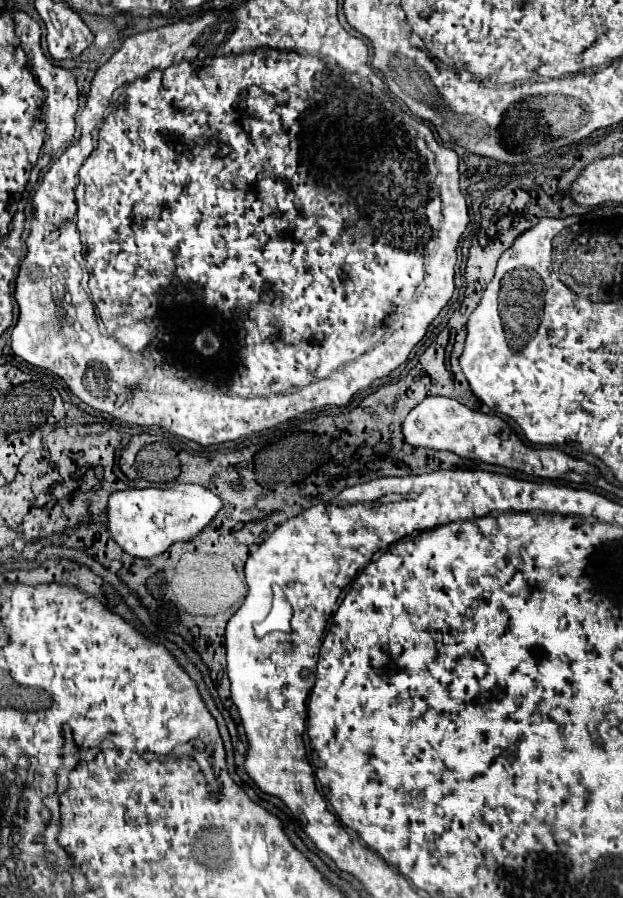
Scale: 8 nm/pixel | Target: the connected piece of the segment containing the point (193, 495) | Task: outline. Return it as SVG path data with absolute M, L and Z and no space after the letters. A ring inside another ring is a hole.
M169 484L169 486L151 486L145 490L131 488L123 492L113 492L107 502L107 530L111 538L131 556L137 558L153 558L163 554L173 542L185 542L195 538L221 510L221 498L217 494L209 494L203 486L195 484Z

